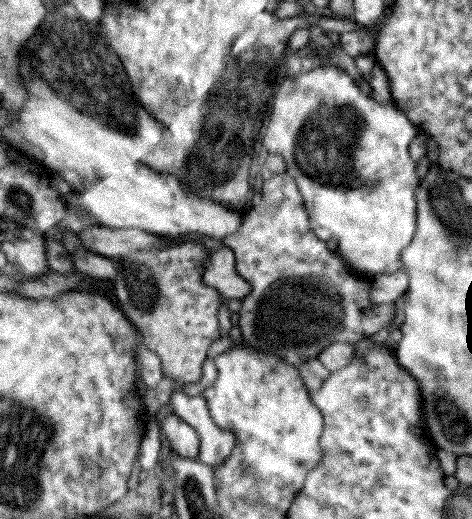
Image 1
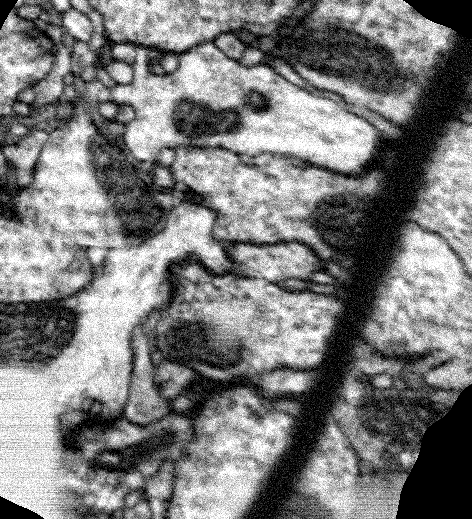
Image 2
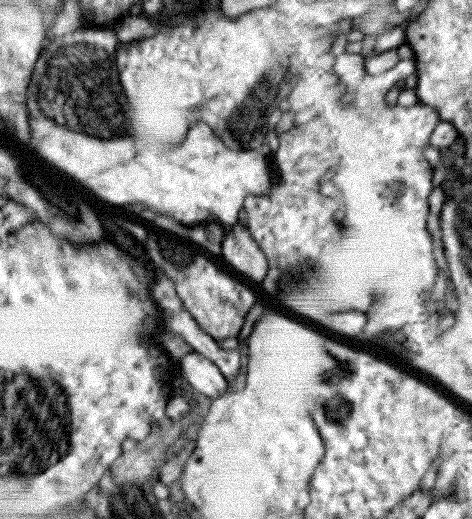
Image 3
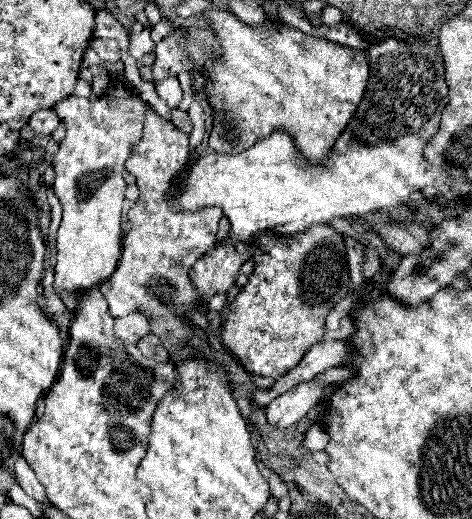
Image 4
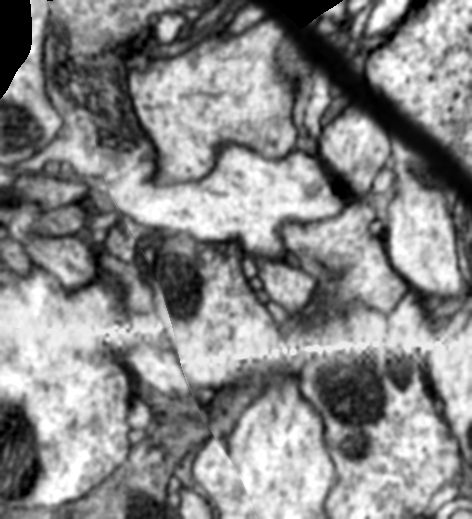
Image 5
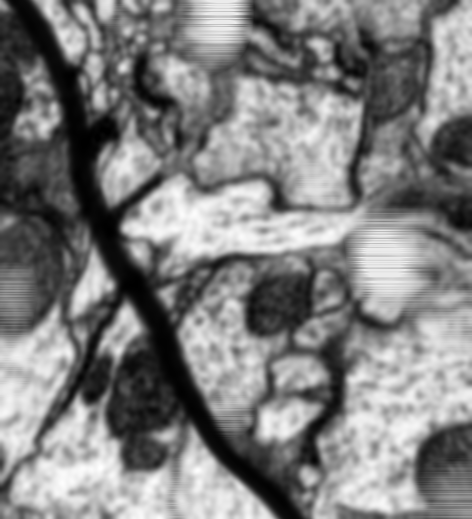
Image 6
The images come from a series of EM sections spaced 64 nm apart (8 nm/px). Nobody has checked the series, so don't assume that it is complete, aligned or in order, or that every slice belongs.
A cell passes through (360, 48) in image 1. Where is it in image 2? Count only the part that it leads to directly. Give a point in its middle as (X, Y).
(126, 52)

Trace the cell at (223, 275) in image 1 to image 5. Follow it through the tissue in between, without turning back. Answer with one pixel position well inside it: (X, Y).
(281, 283)

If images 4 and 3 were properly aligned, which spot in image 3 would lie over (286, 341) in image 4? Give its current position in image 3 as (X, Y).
(207, 305)

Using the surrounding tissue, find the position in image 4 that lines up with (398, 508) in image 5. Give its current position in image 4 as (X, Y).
(81, 502)

